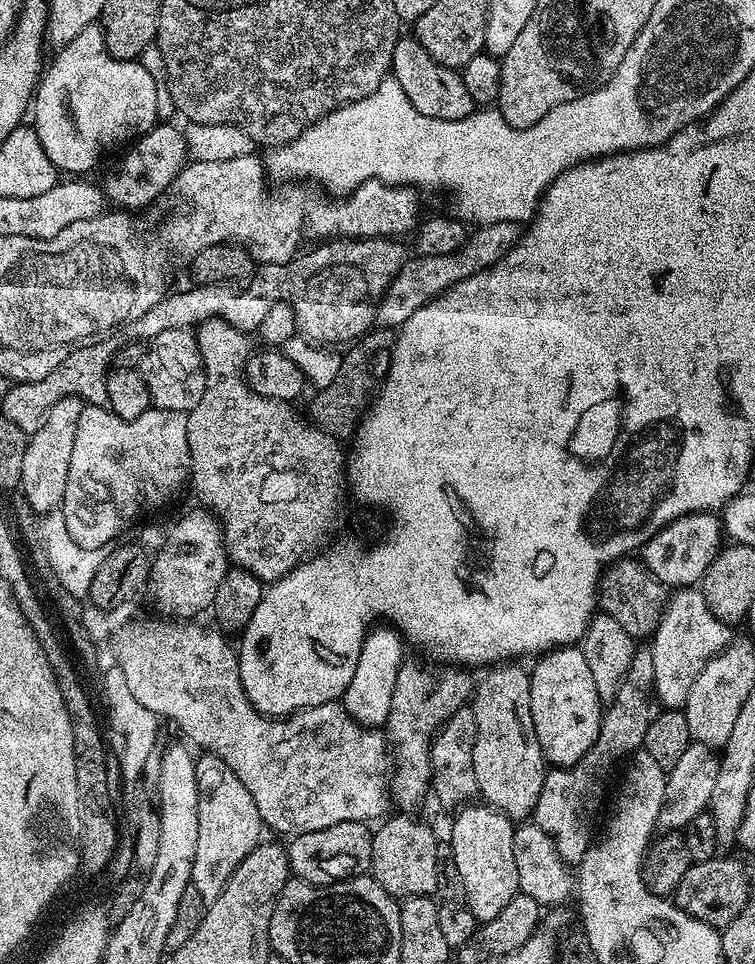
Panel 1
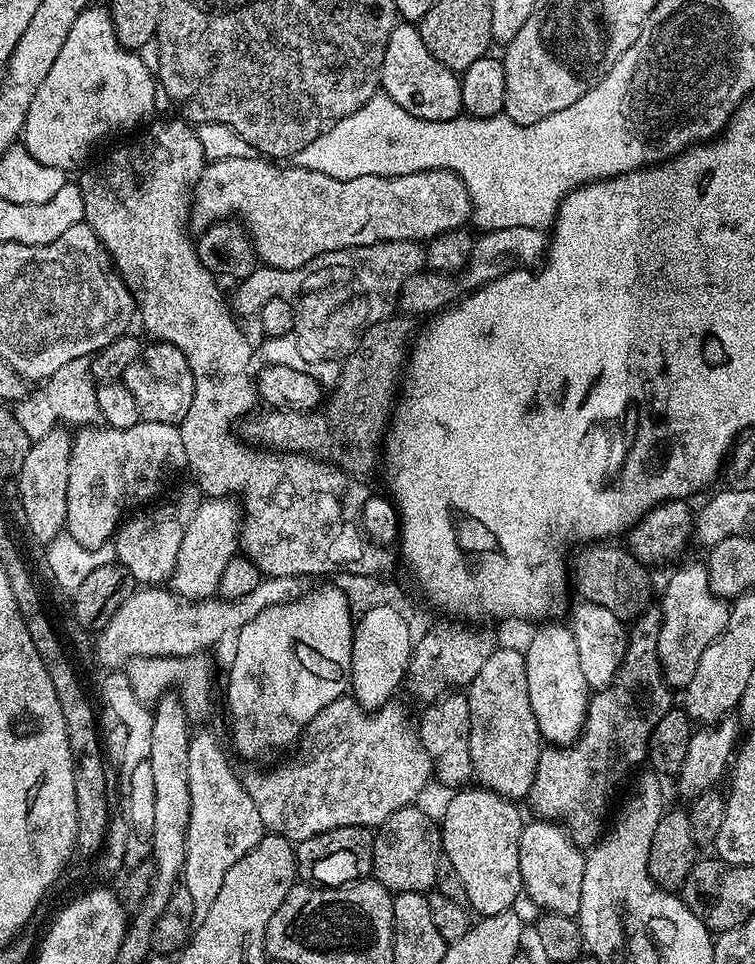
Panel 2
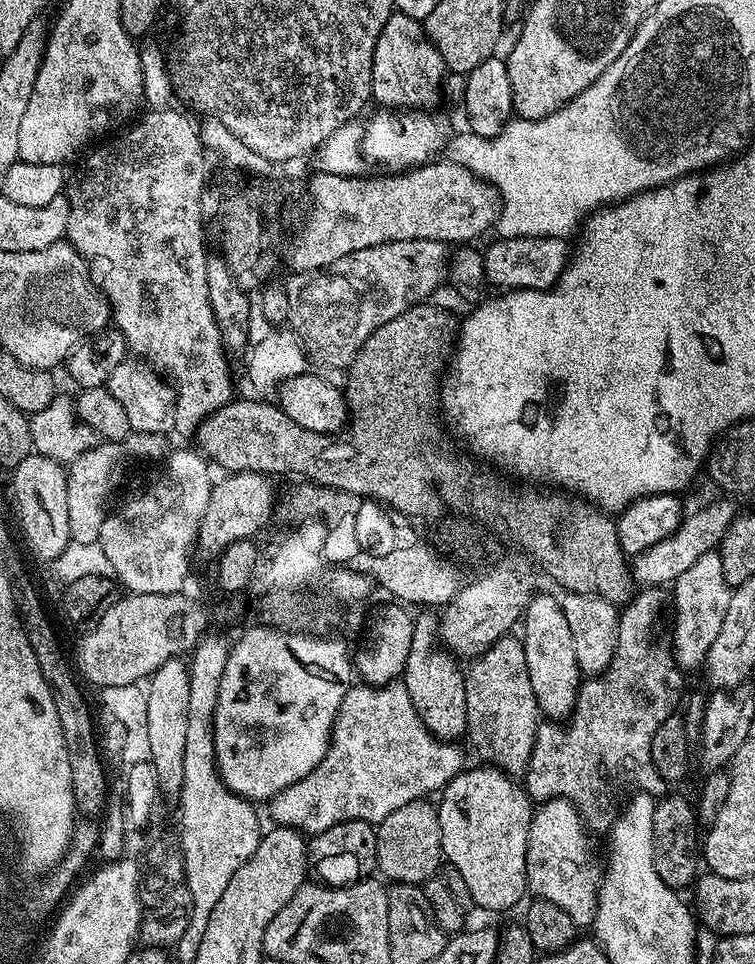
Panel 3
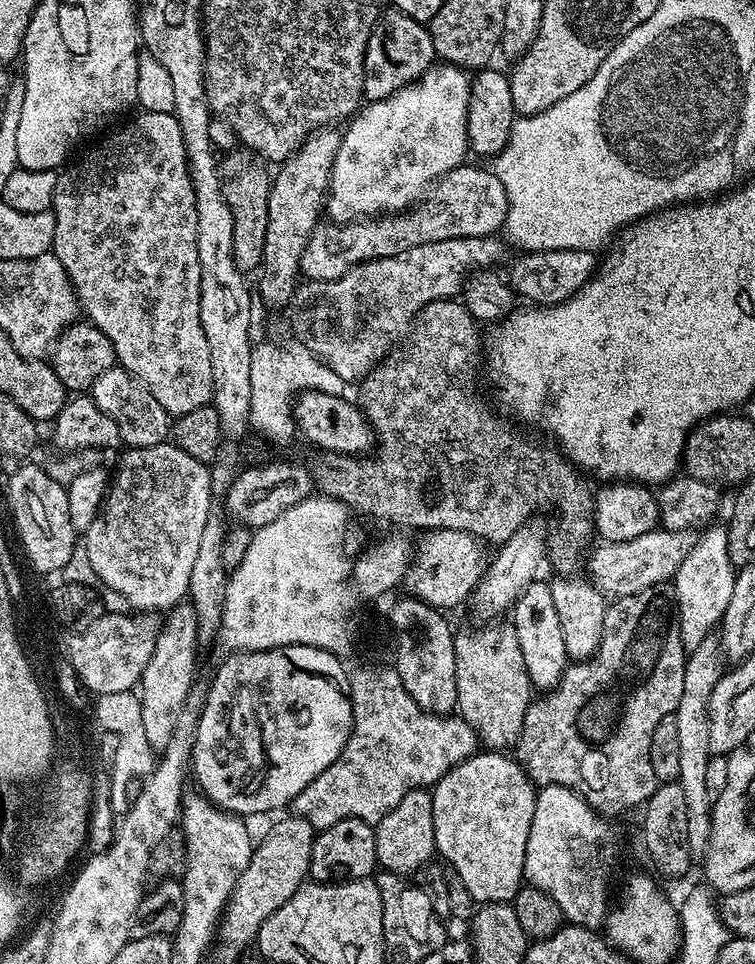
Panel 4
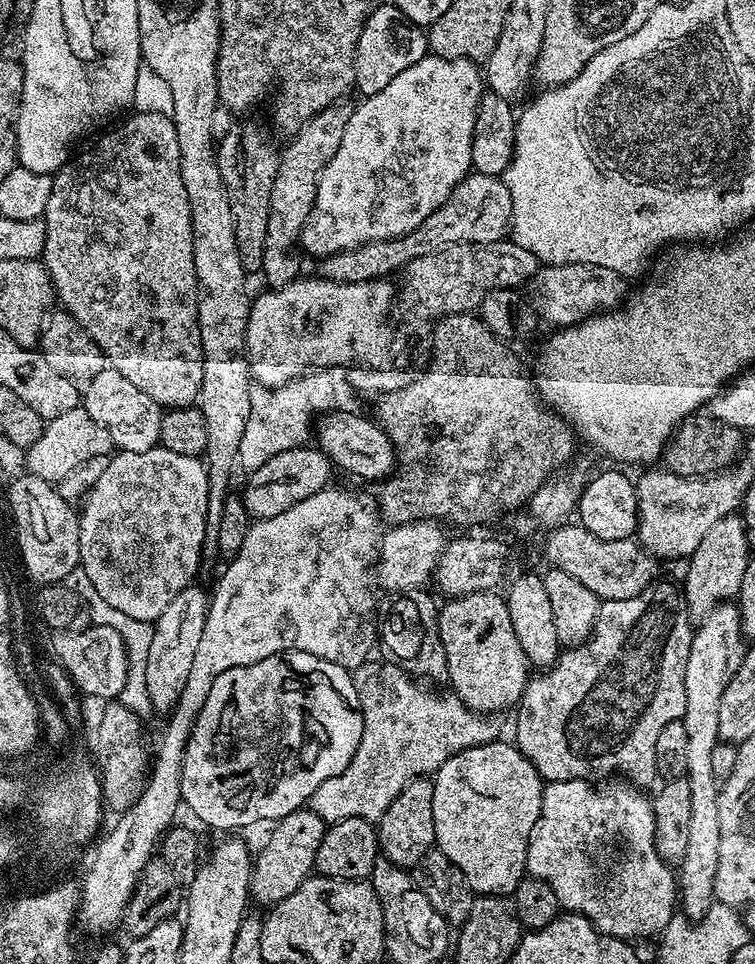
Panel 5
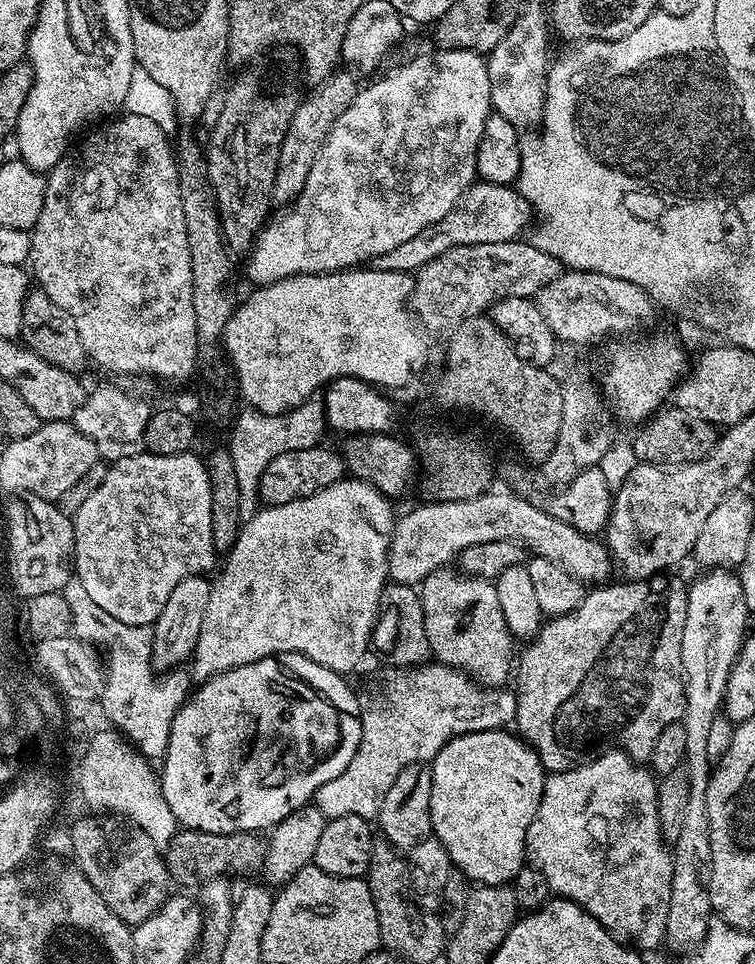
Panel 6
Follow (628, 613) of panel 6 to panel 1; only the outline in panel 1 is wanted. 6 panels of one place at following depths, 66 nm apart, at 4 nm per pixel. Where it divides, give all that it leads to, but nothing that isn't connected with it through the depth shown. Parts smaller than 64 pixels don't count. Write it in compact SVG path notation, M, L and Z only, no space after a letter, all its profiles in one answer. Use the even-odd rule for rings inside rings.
M640 646L630 662L630 670L620 683L618 694L603 709L594 746L590 746L590 750L577 764L552 766L545 771L542 794L538 794L531 819L556 843L558 854L565 864L575 865L588 852L594 840L592 823L604 800L608 775L624 755L627 757L635 753L643 745L646 730L650 728L650 722L654 722L657 711L652 650L651 647Z

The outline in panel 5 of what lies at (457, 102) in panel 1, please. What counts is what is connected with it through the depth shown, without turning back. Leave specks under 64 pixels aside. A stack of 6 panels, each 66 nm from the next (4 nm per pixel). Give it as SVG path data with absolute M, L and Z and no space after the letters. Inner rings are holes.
M382 2L364 23L360 37L356 43L356 57L354 58L355 91L361 97L373 96L382 90L402 70L410 70L414 62L429 55L428 37L425 29L419 24L409 24L404 19L402 10L398 10L390 2Z

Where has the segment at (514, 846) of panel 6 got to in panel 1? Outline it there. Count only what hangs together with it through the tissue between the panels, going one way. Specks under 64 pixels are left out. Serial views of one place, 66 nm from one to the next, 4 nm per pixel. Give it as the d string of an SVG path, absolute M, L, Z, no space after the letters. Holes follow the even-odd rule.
M483 802L465 806L455 813L456 821L452 824L450 843L454 854L454 866L458 866L458 875L464 887L463 903L474 914L477 922L492 920L501 914L510 900L520 892L518 870L514 866L514 824L508 817L488 807Z

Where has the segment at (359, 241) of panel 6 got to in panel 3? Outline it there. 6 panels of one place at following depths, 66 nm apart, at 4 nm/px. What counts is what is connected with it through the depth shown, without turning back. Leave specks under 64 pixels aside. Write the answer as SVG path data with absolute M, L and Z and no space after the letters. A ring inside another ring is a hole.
M380 110L380 113L362 128L361 151L365 159L385 164L388 170L409 170L433 159L431 152L445 147L450 131L428 110Z

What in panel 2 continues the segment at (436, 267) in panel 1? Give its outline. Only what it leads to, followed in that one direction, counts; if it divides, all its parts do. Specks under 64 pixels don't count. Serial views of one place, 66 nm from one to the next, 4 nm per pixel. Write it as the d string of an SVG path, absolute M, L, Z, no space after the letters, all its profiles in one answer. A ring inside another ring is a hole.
M506 226L506 230L484 232L475 237L472 245L472 256L468 265L455 274L421 270L406 281L400 291L398 308L401 313L419 318L423 312L436 314L459 301L465 294L471 294L484 284L505 276L514 268L531 269L545 259L549 237L543 228L530 226Z

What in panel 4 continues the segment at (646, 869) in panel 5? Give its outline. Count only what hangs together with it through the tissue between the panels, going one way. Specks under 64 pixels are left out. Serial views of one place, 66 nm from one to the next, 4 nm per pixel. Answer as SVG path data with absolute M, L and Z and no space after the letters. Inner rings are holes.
M543 786L536 793L536 805L534 806L534 822L530 822L530 838L526 838L526 858L524 859L524 879L531 887L542 890L542 894L550 894L554 902L562 910L565 921L568 924L576 924L580 928L599 929L605 923L606 917L610 911L608 904L608 895L612 892L612 879L616 876L616 867L620 864L620 836L616 833L616 828L611 819L607 816L601 816L599 812L593 810L586 801L580 797L574 790L566 786Z

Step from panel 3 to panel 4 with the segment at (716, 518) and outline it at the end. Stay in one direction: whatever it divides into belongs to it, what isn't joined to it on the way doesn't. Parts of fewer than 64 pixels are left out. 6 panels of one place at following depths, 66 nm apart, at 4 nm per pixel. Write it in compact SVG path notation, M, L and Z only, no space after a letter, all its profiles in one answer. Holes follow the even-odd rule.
M653 530L642 534L642 538L630 538L630 542L604 542L599 545L601 548L591 549L593 552L588 560L587 575L605 597L619 598L638 594L647 588L663 585L663 580L671 581L676 575L676 568L682 566L686 554L690 554L697 539L697 533L692 530Z

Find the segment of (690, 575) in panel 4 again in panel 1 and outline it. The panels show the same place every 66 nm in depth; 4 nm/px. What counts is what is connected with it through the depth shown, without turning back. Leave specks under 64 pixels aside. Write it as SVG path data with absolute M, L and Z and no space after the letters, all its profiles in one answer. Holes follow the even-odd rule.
M689 586L673 591L669 595L664 613L660 616L660 624L650 637L656 698L665 709L683 709L690 694L690 686L694 686L694 678L702 674L710 658L719 654L730 643L728 632L729 625L714 618L699 587Z

